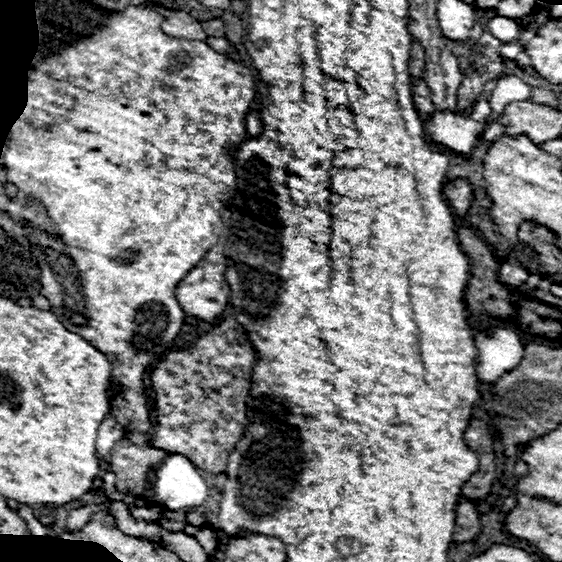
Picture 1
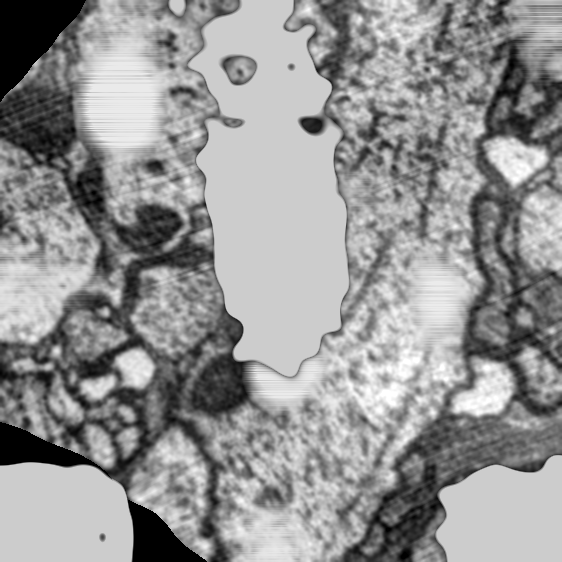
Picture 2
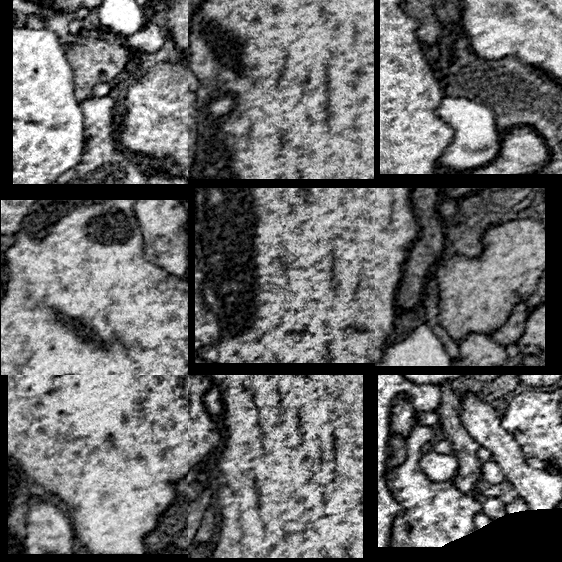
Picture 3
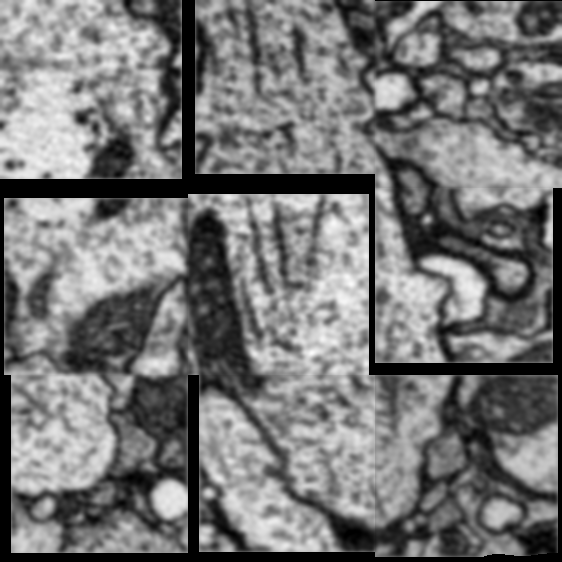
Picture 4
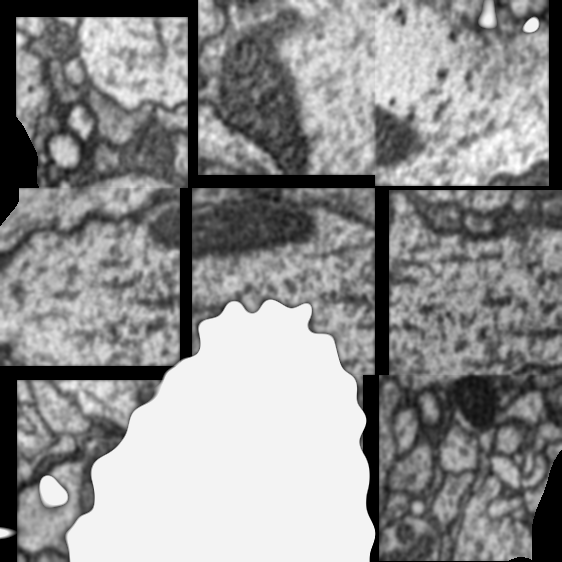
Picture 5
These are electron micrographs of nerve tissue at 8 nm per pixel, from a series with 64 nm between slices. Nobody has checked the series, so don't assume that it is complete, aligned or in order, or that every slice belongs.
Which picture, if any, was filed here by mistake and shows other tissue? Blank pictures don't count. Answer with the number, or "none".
none

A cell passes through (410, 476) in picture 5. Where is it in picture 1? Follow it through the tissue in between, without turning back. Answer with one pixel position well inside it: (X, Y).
(541, 123)

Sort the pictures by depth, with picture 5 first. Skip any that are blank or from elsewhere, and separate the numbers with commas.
5, 4, 3, 2, 1

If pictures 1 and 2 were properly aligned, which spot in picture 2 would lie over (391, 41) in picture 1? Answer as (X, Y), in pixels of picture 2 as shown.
(495, 64)

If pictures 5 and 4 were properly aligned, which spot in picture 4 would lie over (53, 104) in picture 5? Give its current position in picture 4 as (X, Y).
(129, 510)

